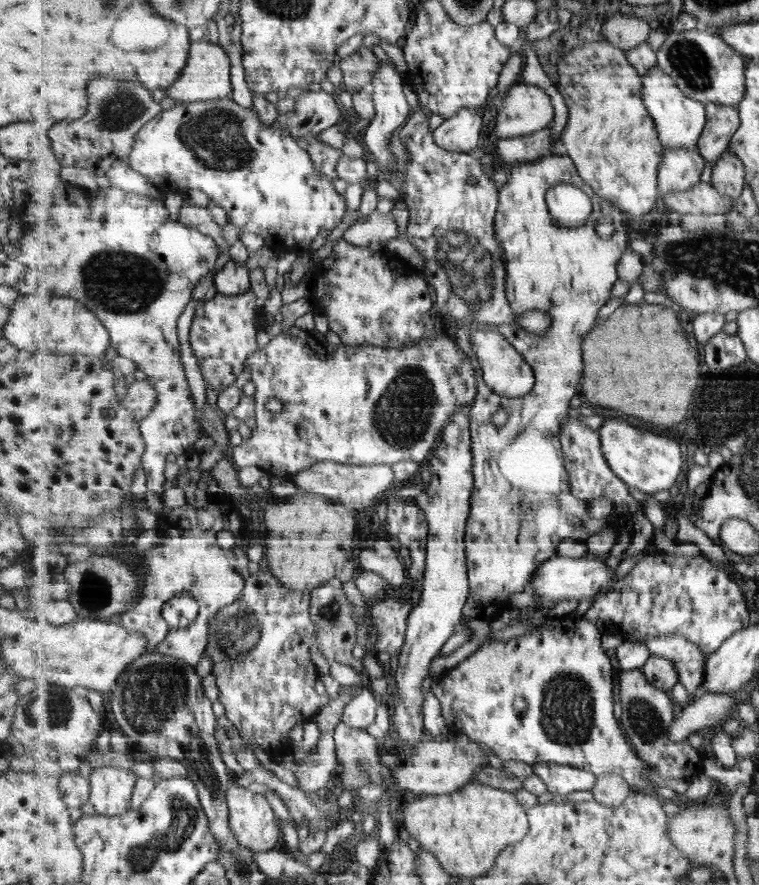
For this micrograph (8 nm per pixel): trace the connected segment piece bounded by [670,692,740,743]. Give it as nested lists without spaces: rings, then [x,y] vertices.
[[[701,693],[679,710],[675,722],[671,725],[671,740],[673,743],[681,743],[701,728],[719,728],[721,723],[729,720],[733,706],[737,706],[739,701],[734,698],[733,693]]]

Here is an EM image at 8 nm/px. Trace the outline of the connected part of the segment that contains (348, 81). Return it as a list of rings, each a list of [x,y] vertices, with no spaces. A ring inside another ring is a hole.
[[[360,46],[352,55],[342,59],[339,67],[347,89],[350,92],[358,92],[370,87],[373,73],[381,67],[381,62],[369,47]]]

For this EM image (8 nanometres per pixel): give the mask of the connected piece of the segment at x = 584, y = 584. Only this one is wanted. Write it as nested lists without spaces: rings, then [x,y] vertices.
[[[557,556],[545,561],[537,569],[537,574],[533,577],[532,584],[529,584],[528,590],[533,590],[537,596],[541,596],[541,604],[545,609],[555,606],[557,602],[565,598],[595,598],[597,595],[603,595],[616,586],[619,579],[614,578],[615,568],[609,569],[602,560],[594,560],[588,557],[570,558],[567,556]]]

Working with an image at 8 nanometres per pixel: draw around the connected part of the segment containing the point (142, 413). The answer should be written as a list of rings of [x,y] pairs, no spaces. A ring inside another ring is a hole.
[[[146,380],[129,385],[122,404],[133,414],[135,420],[141,422],[157,407],[158,393]]]

